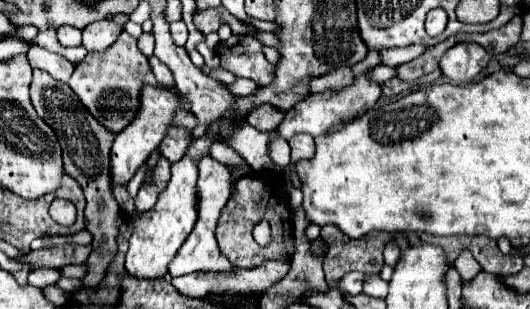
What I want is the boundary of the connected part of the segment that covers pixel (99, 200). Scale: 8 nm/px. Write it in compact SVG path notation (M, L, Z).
M34 70L32 82L30 82L30 100L36 108L36 114L56 132L58 142L62 146L62 162L64 172L70 174L84 190L86 194L86 230L92 234L92 254L88 258L88 274L82 278L82 282L88 288L98 288L102 278L106 276L108 264L114 258L116 250L116 234L118 226L122 224L120 206L112 196L112 182L110 182L110 146L114 142L114 134L106 130L102 124L98 124L92 114L82 106L78 96L72 92L72 88L64 82L54 80L44 70Z

